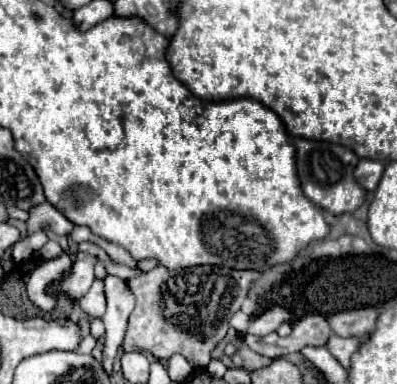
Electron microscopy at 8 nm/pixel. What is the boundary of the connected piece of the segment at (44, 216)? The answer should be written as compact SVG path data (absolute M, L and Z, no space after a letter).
M49 202L37 206L37 210L29 210L29 214L31 214L31 218L27 220L29 234L37 230L53 230L55 234L69 234L73 230L73 224Z

